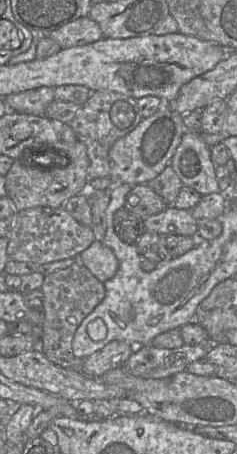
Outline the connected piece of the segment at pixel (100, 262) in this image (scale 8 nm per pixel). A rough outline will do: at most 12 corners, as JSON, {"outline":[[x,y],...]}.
{"outline":[[102,241],[79,255],[102,283],[113,278],[119,262]]}

